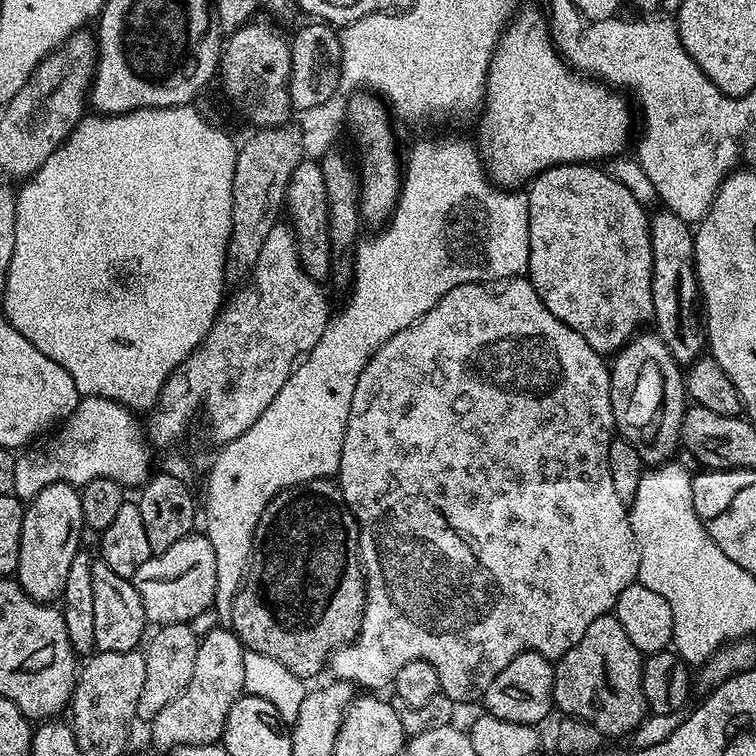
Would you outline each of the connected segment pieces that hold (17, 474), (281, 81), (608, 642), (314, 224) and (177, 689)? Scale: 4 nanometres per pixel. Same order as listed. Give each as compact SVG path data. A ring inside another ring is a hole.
M101 396L83 397L80 405L47 437L49 440L41 448L32 446L16 456L12 492L27 502L51 484L83 486L94 478L110 478L123 484L125 489L139 489L148 483L150 471L148 444L136 416L133 409L125 408L116 400ZM123 464L128 464L128 472L116 469Z
M249 22L237 28L223 41L220 53L218 80L224 83L224 92L236 103L236 108L249 120L253 129L274 128L289 119L288 111L293 111L294 105L288 93L288 79L292 71L292 46L289 37L283 36L272 24L256 24Z
M615 614L594 618L579 642L555 661L552 703L565 717L580 717L592 723L604 738L623 737L649 715L642 690L644 661Z
M305 158L290 174L286 197L286 216L296 233L296 249L302 266L317 282L329 279L332 270L332 247L328 237L328 203L326 202L326 182L322 170L315 159ZM292 219L292 220L291 220Z
M191 623L166 624L155 629L156 633L147 641L143 649L146 664L146 680L142 687L142 694L138 699L137 717L141 721L151 722L162 710L162 706L170 706L186 686L190 686L190 678L194 678L194 658L198 658L200 636L195 632Z

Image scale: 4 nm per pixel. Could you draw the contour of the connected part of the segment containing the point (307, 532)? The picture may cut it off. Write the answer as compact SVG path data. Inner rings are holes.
M311 480L305 484L295 484L286 490L282 490L262 510L262 518L258 518L258 526L254 530L254 542L252 543L252 562L248 566L248 572L244 576L244 582L240 586L240 593L234 598L232 607L232 619L230 627L235 632L240 643L249 652L261 652L274 662L282 662L286 670L290 670L301 678L316 676L320 671L325 671L333 652L351 644L356 639L362 626L364 617L364 568L360 565L360 528L356 524L354 514L342 494L339 483L327 480Z

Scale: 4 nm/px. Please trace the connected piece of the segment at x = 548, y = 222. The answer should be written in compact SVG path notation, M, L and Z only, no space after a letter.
M559 164L553 168L547 168L545 172L540 172L527 185L526 195L528 197L528 217L530 218L530 258L528 259L527 279L532 281L534 290L538 290L538 298L542 298L542 302L546 302L546 310L550 310L550 314L554 314L554 318L558 318L562 322L566 322L566 326L570 326L570 330L574 330L578 334L582 334L582 338L586 338L586 342L590 342L590 346L596 352L601 354L615 354L641 331L640 323L646 321L652 315L652 246L650 244L650 226L648 225L650 216L646 211L645 205L638 202L638 198L634 198L634 194L630 194L630 190L626 190L626 186L622 186L622 182L615 180L610 173L603 167L591 164Z

